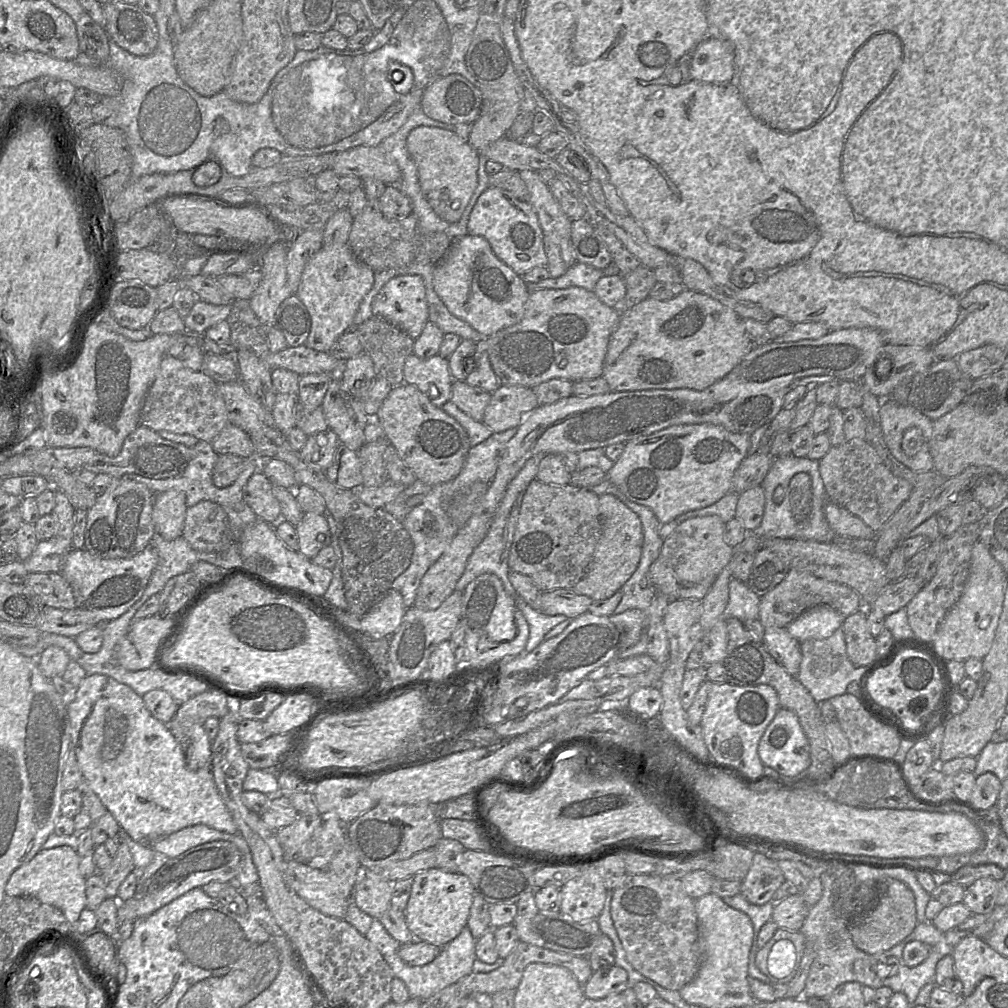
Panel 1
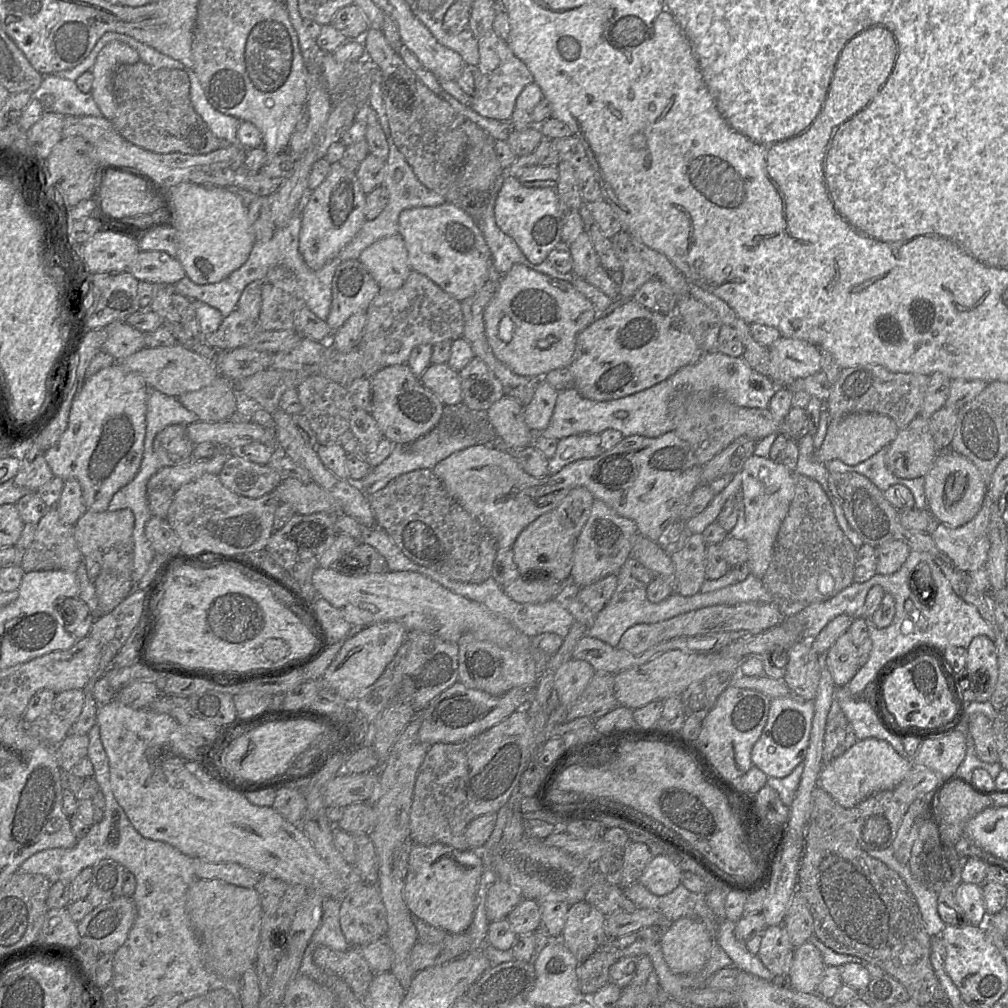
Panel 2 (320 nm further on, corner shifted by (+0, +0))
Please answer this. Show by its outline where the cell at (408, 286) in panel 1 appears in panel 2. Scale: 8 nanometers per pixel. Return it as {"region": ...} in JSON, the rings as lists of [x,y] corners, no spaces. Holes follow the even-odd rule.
{"region":[[[399,234],[375,241],[358,259],[384,290],[401,287],[411,271],[407,249]]]}

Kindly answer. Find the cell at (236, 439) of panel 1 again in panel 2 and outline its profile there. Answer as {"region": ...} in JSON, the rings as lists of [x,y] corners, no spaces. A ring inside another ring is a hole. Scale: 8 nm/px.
{"region":[[[219,375],[214,382],[197,391],[186,392],[177,397],[200,421],[221,422],[237,413],[235,390],[231,380]]]}

